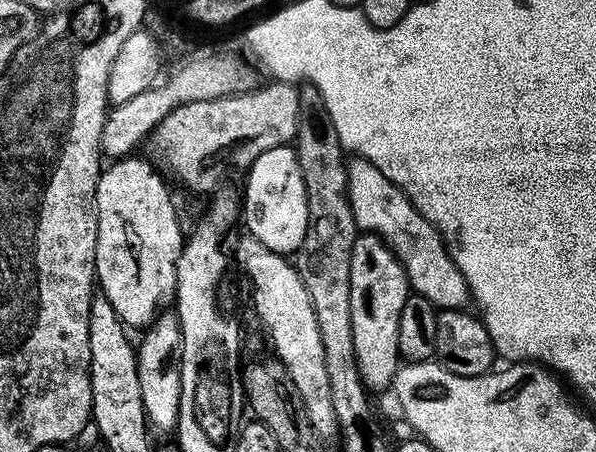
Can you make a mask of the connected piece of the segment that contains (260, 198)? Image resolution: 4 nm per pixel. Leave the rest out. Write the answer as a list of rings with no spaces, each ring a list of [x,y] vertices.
[[[290,145],[269,148],[269,152],[261,152],[257,160],[246,171],[247,187],[241,193],[241,222],[247,225],[246,233],[252,238],[261,240],[265,248],[284,256],[294,255],[301,240],[305,240],[305,224],[308,224],[309,210],[306,207],[306,188],[302,180],[298,156]]]

